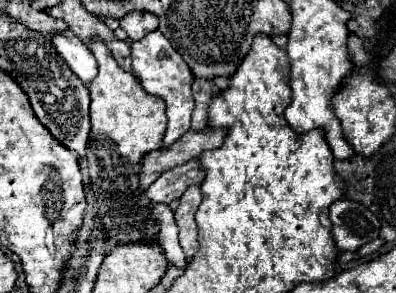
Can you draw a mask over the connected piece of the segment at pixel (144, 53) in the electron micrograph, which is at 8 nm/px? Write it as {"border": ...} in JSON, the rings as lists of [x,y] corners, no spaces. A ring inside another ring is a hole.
{"border":[[[160,31],[148,33],[148,37],[132,42],[132,67],[140,77],[140,83],[146,89],[146,93],[158,95],[166,103],[166,115],[168,115],[168,129],[164,135],[164,149],[166,149],[190,129],[190,117],[194,109],[194,97],[190,91],[190,85],[194,79],[192,71],[188,69],[180,53],[172,49],[170,41],[162,37]]]}

